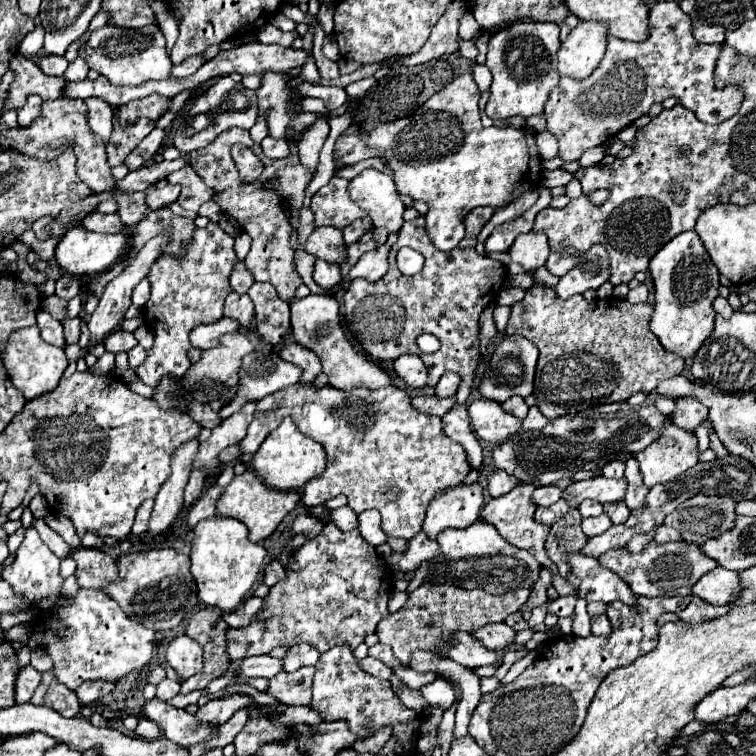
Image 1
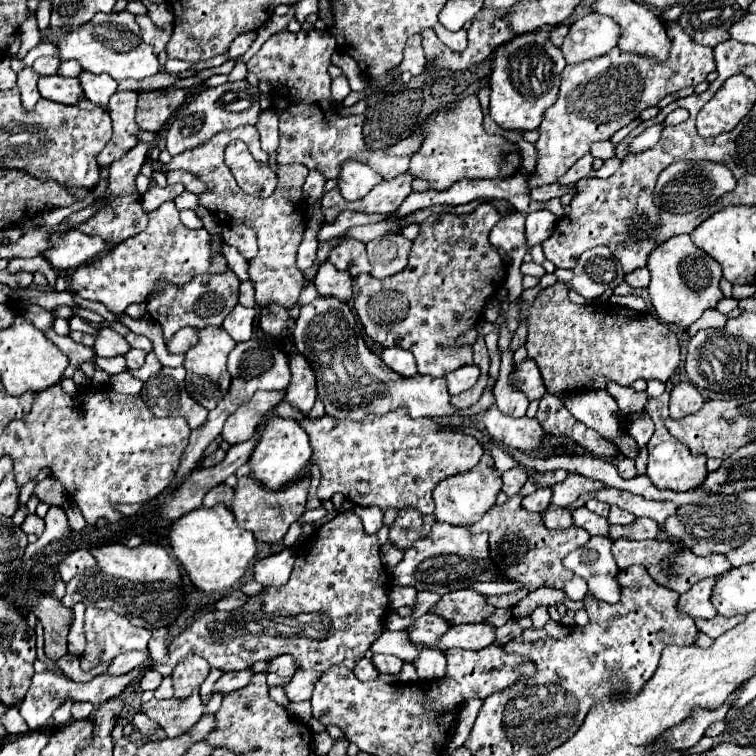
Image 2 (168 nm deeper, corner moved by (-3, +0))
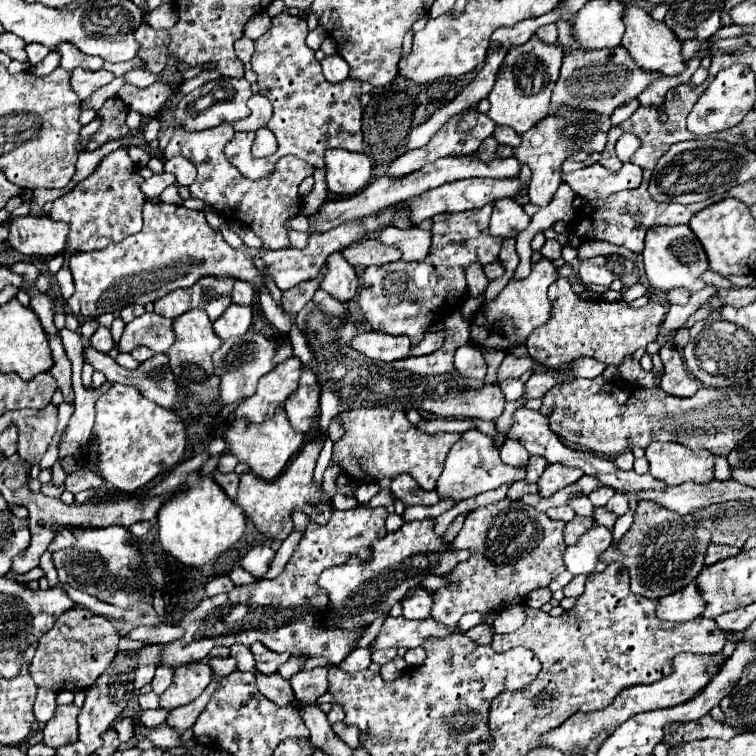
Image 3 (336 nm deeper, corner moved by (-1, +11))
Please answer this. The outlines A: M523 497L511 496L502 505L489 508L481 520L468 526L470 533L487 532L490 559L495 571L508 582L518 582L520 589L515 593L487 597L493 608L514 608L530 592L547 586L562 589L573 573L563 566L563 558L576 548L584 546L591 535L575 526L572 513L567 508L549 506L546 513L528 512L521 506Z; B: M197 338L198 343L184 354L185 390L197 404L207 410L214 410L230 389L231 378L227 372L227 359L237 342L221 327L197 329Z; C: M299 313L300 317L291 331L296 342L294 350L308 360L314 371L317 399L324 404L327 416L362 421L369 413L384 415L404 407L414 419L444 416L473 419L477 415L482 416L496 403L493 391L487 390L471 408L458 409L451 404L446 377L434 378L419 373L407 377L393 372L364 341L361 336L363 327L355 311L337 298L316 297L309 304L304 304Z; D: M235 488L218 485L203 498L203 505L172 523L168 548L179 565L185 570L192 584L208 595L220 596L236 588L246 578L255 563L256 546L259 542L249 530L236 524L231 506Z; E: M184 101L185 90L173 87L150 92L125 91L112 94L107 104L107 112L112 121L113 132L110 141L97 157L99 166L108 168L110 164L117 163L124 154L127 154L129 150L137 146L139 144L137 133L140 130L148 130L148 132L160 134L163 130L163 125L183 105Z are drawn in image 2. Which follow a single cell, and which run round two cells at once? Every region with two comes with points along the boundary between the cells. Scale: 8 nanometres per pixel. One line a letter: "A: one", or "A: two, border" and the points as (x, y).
A: two, border (543, 513), (542, 521), (548, 528), (566, 528), (573, 525)
B: one
C: one
D: two, border (203, 506), (209, 507), (221, 502), (230, 509)
E: two, border (139, 93), (135, 103), (134, 119), (141, 129)

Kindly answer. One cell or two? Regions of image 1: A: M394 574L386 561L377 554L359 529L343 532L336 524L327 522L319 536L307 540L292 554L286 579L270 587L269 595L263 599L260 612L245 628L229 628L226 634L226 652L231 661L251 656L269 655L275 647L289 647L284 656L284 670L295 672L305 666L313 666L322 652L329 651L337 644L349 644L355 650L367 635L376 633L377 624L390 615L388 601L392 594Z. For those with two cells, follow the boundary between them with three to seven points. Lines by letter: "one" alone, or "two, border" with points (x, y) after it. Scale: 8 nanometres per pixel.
A: two, border (289, 647), (299, 642), (306, 642), (310, 643), (320, 653)

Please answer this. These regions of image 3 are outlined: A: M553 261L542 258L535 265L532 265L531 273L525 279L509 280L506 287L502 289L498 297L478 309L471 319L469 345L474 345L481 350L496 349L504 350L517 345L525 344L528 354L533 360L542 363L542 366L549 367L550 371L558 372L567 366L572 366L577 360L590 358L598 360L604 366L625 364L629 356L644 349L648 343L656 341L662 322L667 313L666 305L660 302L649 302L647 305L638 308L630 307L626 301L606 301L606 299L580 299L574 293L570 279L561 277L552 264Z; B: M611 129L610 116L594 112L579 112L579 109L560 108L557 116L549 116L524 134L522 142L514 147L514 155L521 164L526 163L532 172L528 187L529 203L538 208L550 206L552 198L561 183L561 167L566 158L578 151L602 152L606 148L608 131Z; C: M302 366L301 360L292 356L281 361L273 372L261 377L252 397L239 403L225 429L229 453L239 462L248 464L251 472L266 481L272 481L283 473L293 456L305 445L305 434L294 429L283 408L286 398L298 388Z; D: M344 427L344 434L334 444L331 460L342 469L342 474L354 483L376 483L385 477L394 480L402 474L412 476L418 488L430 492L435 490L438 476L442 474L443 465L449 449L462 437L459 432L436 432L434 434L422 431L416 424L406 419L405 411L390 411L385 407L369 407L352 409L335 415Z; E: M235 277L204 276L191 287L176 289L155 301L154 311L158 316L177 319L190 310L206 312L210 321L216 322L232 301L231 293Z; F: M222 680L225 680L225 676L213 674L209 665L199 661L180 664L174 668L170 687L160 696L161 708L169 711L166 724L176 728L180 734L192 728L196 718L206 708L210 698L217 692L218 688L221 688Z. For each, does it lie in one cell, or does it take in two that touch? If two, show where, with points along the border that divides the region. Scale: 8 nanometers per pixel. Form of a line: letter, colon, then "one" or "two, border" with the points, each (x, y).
A: two, border (559, 276), (546, 292), (547, 299), (550, 302), (548, 317), (526, 338), (525, 343)
B: one
C: two, border (282, 406), (280, 405), (258, 422), (232, 419)
D: one
E: one
F: two, border (212, 673), (208, 684), (197, 697), (169, 712)

